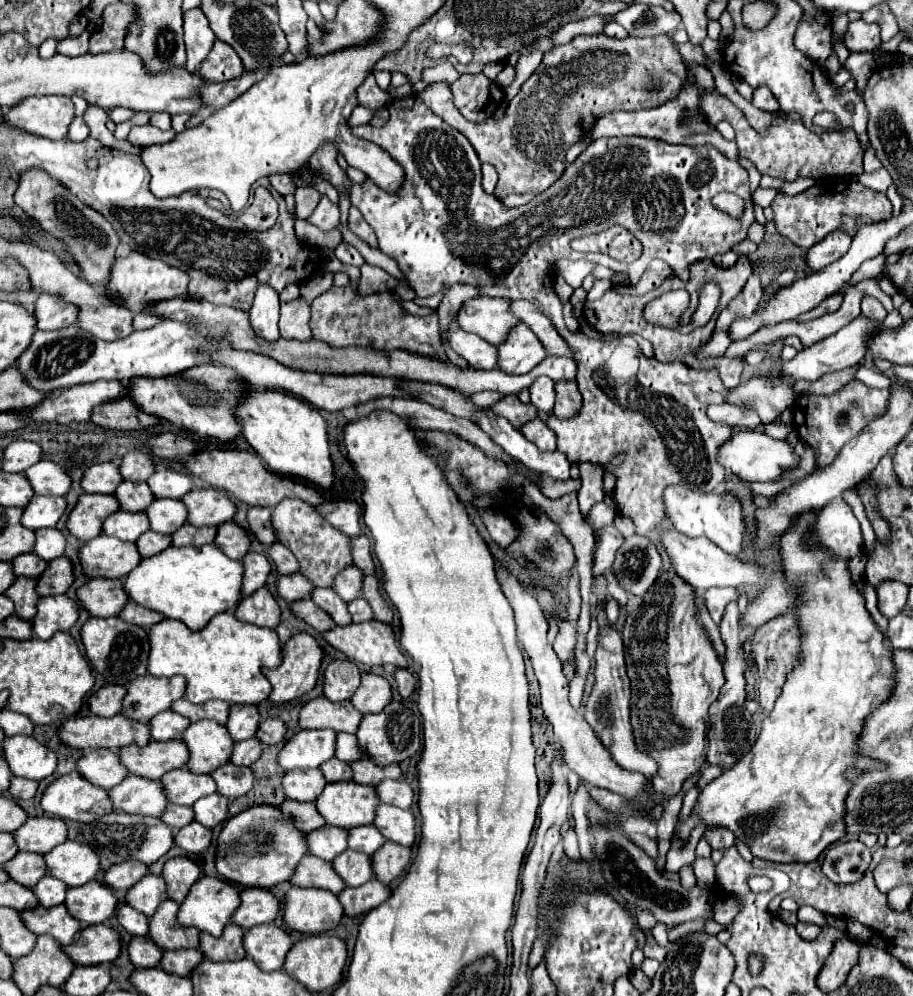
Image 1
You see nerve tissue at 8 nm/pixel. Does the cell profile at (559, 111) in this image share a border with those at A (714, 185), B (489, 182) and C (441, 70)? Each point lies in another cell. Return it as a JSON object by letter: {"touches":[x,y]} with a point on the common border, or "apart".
{"A":{"touches":[452,126]},"B":{"touches":[495,171]},"C":{"touches":[439,81]}}

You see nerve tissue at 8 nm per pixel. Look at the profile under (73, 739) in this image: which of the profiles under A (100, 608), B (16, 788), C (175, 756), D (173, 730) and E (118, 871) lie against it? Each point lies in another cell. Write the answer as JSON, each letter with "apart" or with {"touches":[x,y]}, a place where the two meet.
{"A":"apart","B":"apart","C":{"touches":[136,744]},"D":{"touches":[149,730]},"E":"apart"}

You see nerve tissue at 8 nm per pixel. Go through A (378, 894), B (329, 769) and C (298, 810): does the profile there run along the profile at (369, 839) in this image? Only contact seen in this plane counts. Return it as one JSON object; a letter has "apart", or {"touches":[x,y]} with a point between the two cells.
{"A":"apart","B":"apart","C":"apart"}

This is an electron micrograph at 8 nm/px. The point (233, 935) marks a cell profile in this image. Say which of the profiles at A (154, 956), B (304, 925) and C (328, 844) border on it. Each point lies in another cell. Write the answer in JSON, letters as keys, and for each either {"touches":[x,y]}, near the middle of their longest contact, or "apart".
{"A":"apart","B":"apart","C":"apart"}

